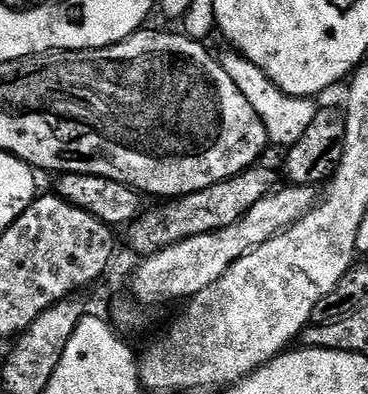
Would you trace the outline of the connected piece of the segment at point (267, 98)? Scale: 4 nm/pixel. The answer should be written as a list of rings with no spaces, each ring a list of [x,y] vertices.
[[[226,52],[220,55],[219,65],[223,68],[224,75],[235,84],[234,92],[246,99],[252,112],[259,117],[262,125],[267,129],[268,142],[272,146],[296,145],[301,135],[305,135],[305,131],[309,131],[313,123],[317,112],[317,106],[314,105],[316,102],[310,97],[290,97],[288,93],[279,90],[256,65],[249,63],[249,59],[245,59],[242,53]]]

